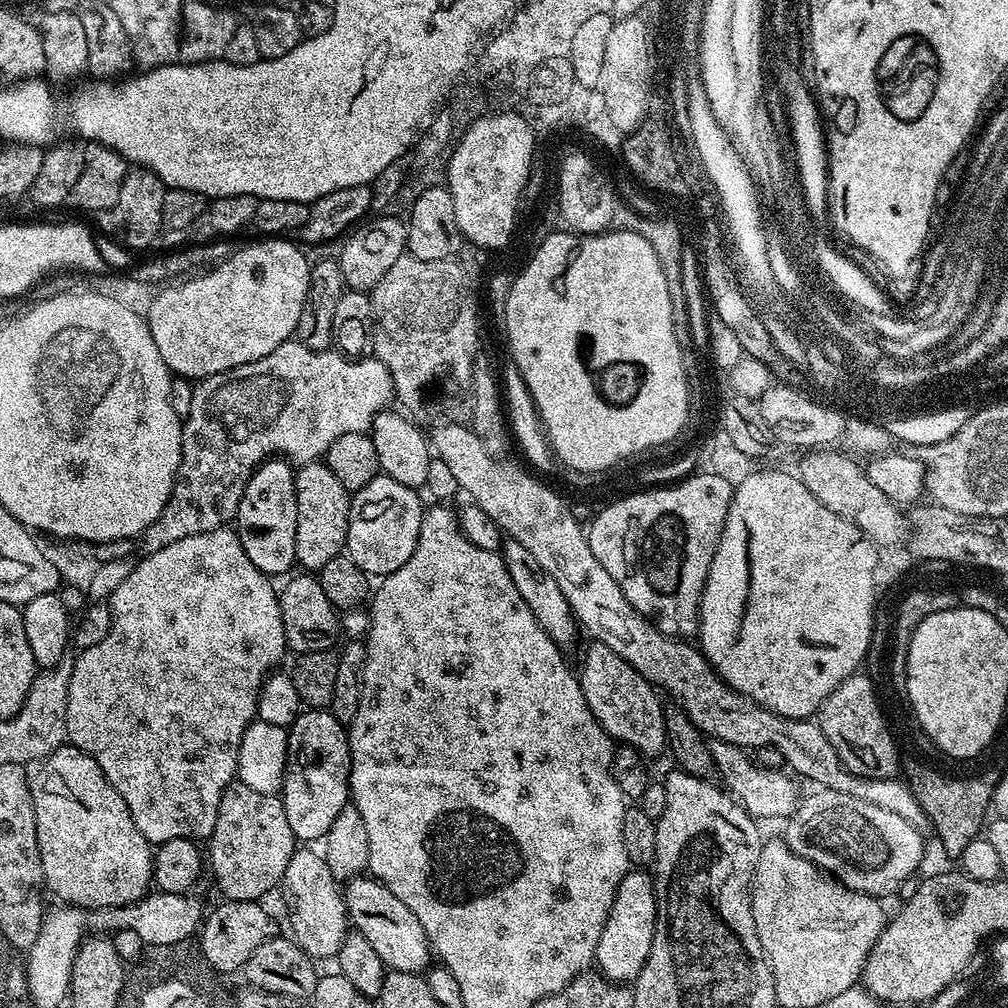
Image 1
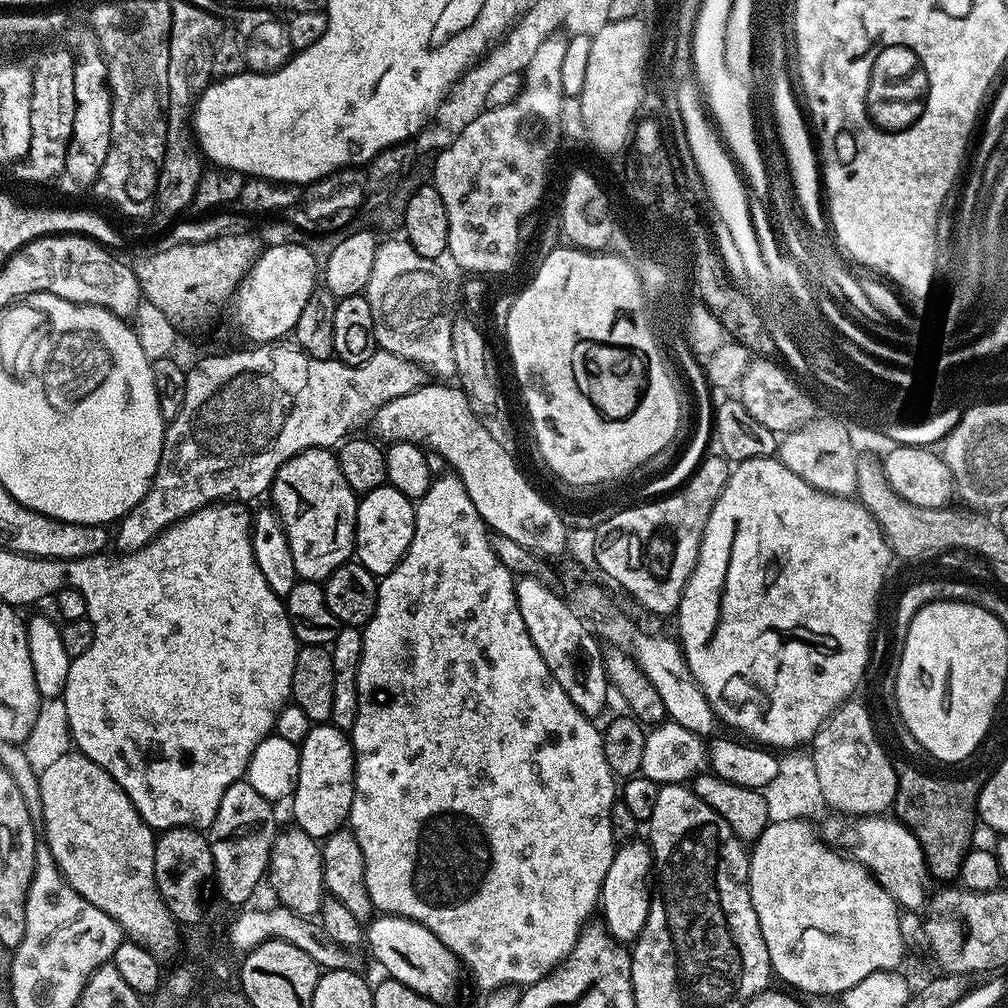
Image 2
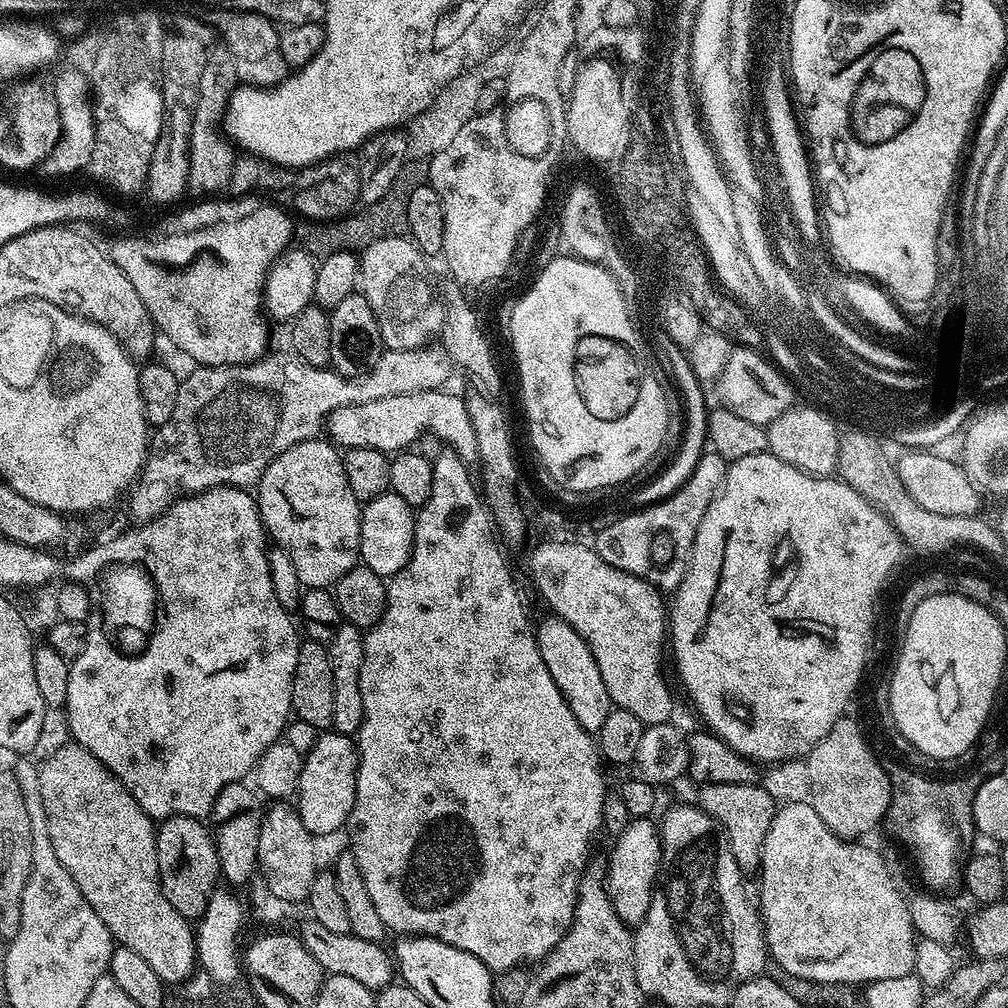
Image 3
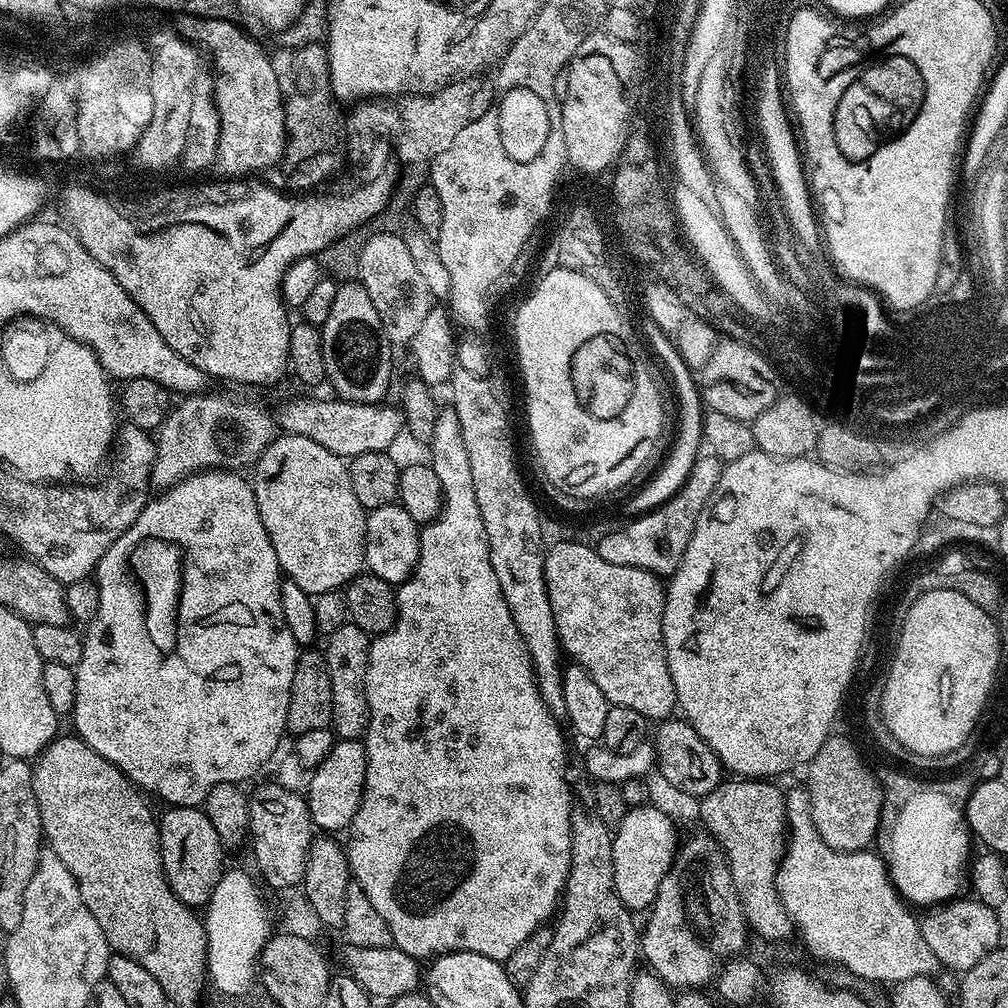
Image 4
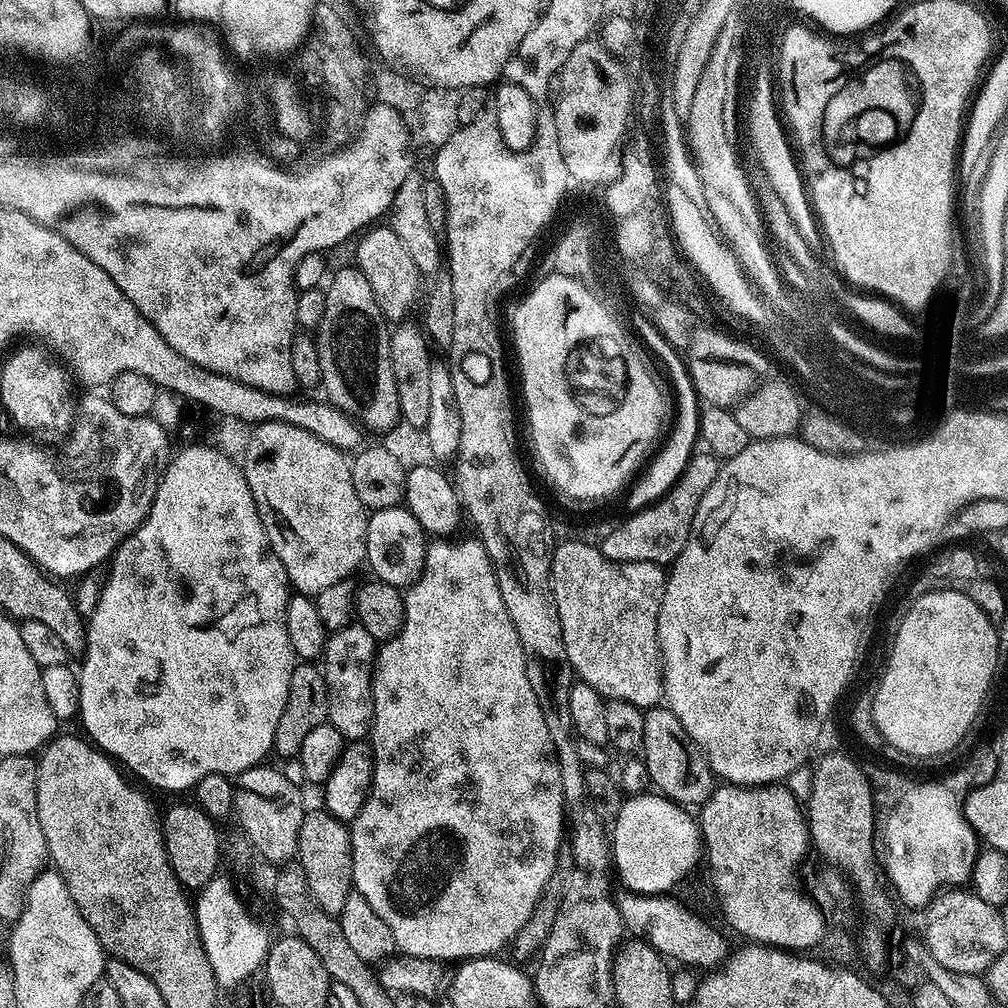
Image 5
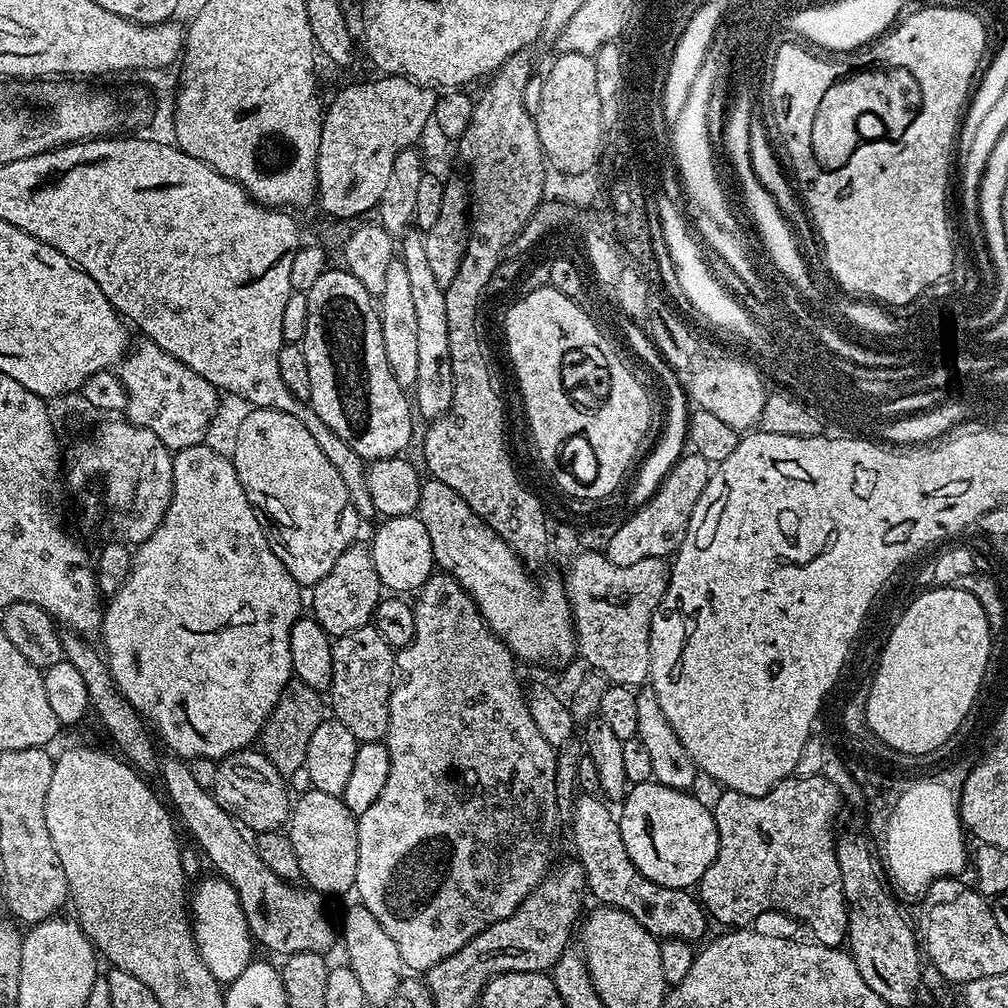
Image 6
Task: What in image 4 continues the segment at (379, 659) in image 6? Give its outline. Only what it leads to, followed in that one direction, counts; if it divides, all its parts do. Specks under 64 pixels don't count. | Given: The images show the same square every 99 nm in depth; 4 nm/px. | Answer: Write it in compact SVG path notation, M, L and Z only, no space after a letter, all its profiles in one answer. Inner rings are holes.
M354 623L343 624L328 637L328 645L322 648L324 661L330 674L332 695L331 729L339 739L359 740L368 730L368 695L366 694L366 670L370 637Z

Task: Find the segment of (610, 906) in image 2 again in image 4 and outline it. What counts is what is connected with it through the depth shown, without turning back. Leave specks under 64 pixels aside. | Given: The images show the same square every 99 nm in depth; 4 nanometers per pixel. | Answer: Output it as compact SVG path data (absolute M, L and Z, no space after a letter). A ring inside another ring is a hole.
M652 807L629 808L612 837L614 886L618 898L629 910L647 909L651 905L662 878L672 867L672 859L676 856L676 828L662 809Z

